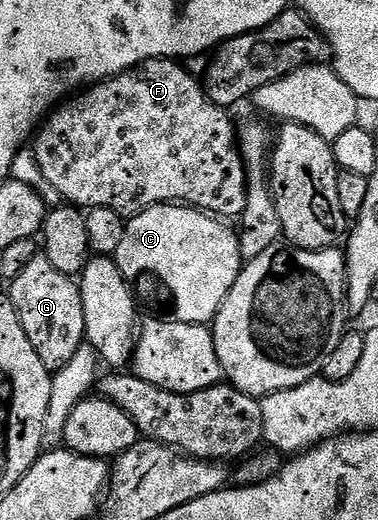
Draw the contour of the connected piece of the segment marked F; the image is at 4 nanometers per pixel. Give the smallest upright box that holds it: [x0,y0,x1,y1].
[32,57,246,219]

